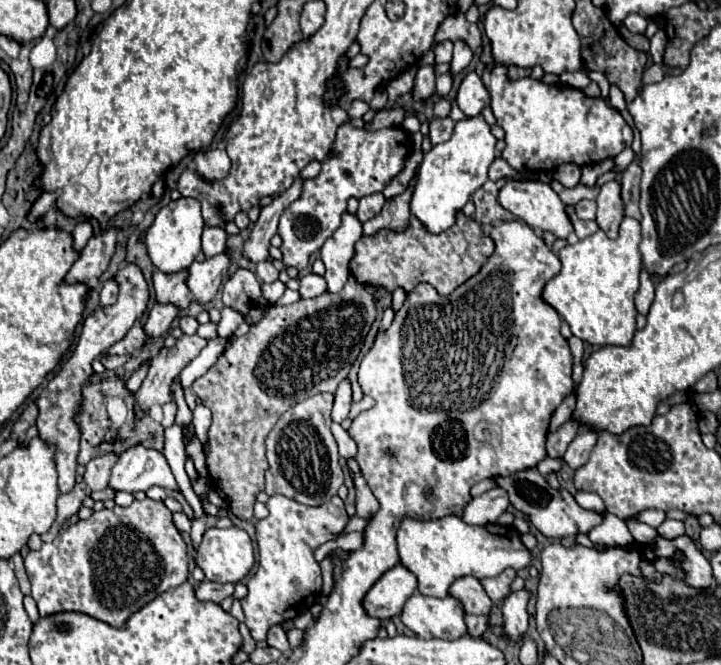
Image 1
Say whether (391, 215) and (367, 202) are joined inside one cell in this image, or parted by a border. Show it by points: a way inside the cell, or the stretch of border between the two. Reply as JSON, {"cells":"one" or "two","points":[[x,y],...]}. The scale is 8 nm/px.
{"cells":"two","points":[[362,224],[366,223],[369,219],[372,219],[375,215],[378,215],[383,210],[386,200]]}

